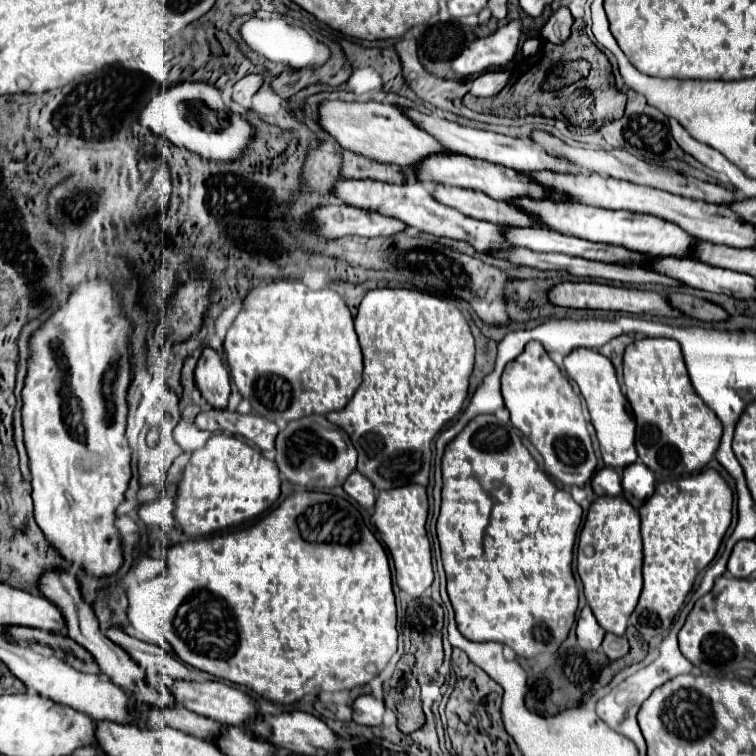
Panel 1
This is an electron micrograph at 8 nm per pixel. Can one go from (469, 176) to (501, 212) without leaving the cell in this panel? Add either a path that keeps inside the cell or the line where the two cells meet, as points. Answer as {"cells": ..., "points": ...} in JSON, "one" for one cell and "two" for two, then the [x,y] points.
{"cells":"two","points":[[433,185],[441,184],[482,191],[493,199],[507,202]]}

